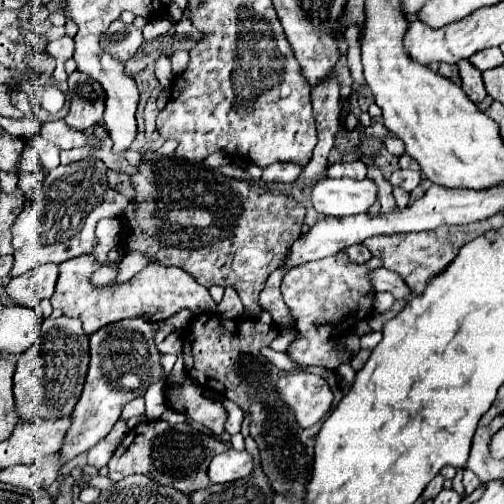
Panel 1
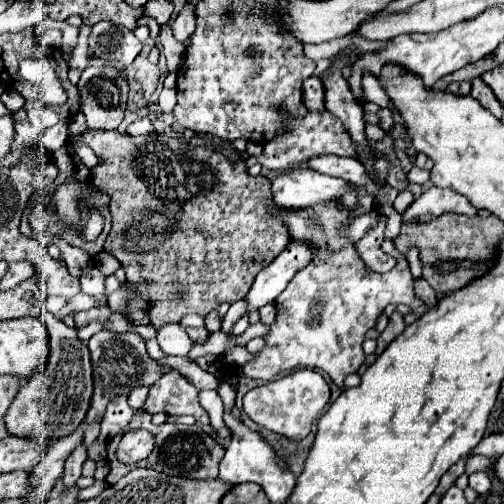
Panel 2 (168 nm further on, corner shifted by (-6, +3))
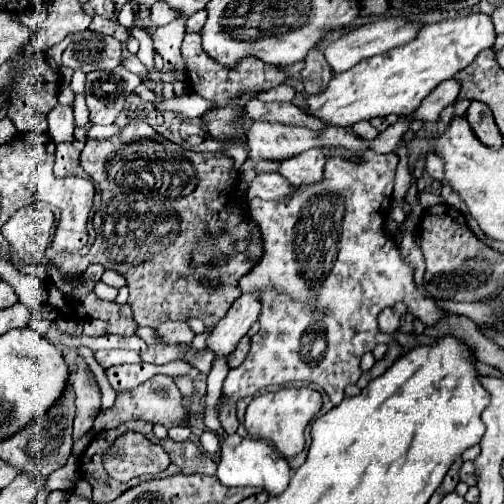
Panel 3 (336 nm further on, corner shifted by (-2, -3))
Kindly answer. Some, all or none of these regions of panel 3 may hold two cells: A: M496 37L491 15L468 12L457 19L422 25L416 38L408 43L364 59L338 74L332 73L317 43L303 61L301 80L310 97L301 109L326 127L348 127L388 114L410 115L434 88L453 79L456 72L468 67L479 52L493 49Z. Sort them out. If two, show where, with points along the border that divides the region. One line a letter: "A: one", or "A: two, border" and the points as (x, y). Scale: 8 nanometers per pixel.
A: two, border (333, 73), (322, 89), (310, 95)

